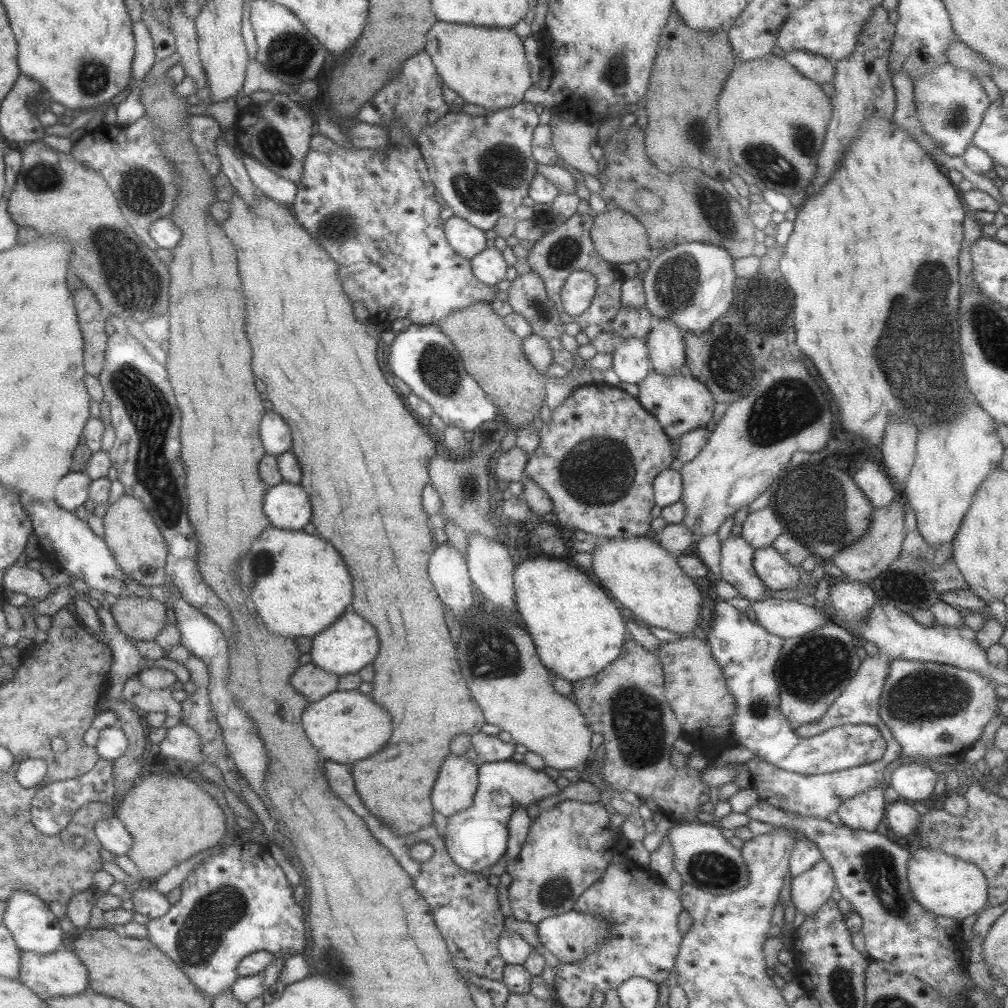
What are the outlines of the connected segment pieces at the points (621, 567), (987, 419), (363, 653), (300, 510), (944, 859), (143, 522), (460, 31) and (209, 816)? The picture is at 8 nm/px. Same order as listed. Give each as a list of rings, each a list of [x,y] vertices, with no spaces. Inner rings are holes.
[[[653,534],[636,538],[602,538],[590,570],[618,605],[637,621],[688,637],[700,625],[702,592],[680,568],[678,556],[662,548]]]
[[[976,401],[960,412],[956,418],[944,422],[944,426],[932,426],[917,436],[917,457],[912,466],[905,492],[917,522],[917,531],[930,545],[953,542],[961,522],[968,512],[980,485],[999,466],[1005,448],[998,438],[995,420]]]
[[[354,612],[344,614],[340,620],[312,638],[311,662],[318,668],[336,675],[354,674],[362,670],[376,658],[376,652],[380,648],[378,634],[372,628],[372,624]]]
[[[286,481],[269,487],[263,511],[272,526],[284,530],[302,530],[312,518],[309,494],[299,484]]]
[[[913,846],[910,851],[909,885],[914,900],[922,908],[940,916],[962,920],[988,906],[987,878],[980,868],[933,848]]]
[[[125,493],[114,504],[102,510],[101,516],[105,526],[103,539],[115,556],[119,567],[126,573],[126,577],[146,587],[165,585],[168,545],[145,504],[139,498]]]
[[[436,22],[434,28],[426,34],[426,38],[425,51],[431,56],[443,83],[448,88],[456,90],[468,104],[481,106],[489,111],[511,108],[523,101],[526,91],[533,84],[530,79],[530,66],[524,55],[524,38],[518,36],[513,28],[488,28],[470,24]]]
[[[153,773],[138,781],[123,797],[113,805],[118,817],[132,835],[133,845],[128,850],[128,858],[137,866],[144,885],[155,882],[164,876],[173,866],[190,860],[197,853],[222,842],[226,832],[226,817],[218,802],[204,792],[198,784],[186,776],[172,776],[167,773]]]

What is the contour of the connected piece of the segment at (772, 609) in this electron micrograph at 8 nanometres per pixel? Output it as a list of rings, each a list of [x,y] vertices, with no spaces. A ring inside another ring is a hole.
[[[767,598],[764,601],[751,602],[751,606],[758,619],[757,624],[783,639],[812,632],[830,623],[825,614],[822,616],[816,612],[814,606],[804,606],[797,600]]]

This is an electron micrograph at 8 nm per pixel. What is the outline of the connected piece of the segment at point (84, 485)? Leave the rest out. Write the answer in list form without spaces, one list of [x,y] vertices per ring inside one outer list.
[[[70,471],[57,484],[53,499],[66,510],[75,511],[76,507],[89,500],[88,489],[92,479],[85,471]]]

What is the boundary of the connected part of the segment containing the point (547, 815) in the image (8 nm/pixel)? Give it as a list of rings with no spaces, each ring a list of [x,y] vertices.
[[[575,800],[558,801],[552,808],[541,811],[531,822],[527,839],[512,861],[508,863],[507,873],[512,877],[508,887],[513,916],[524,922],[537,925],[549,916],[573,910],[573,904],[581,894],[602,878],[612,862],[614,854],[625,854],[629,840],[620,836],[620,829],[610,825],[611,810],[601,802],[583,803]]]

